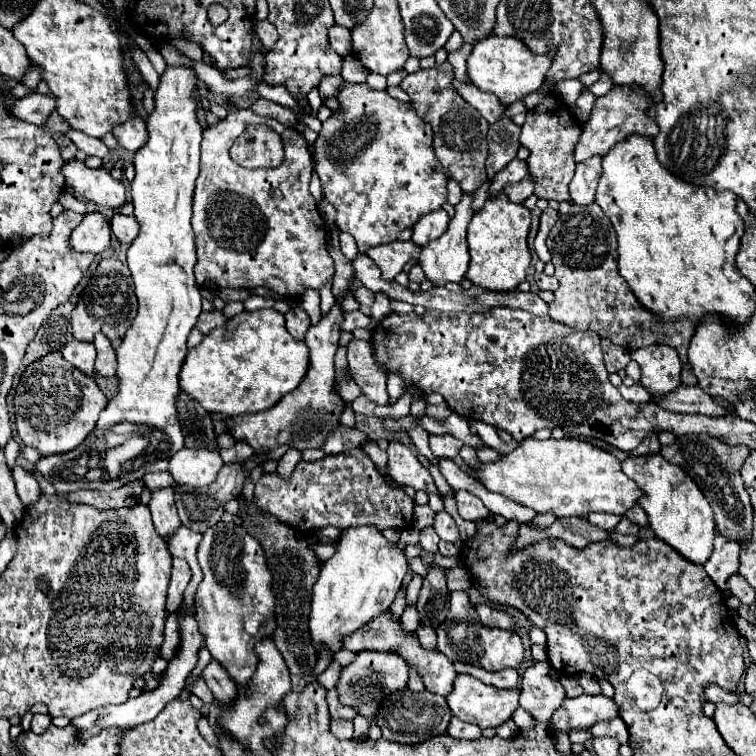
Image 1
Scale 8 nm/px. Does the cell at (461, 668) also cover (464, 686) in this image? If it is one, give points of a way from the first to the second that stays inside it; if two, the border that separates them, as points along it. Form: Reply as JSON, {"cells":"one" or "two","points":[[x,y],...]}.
{"cells":"two","points":[[457,674],[469,674],[472,678],[476,678],[476,680],[479,680],[484,684],[489,684],[490,686],[495,686],[496,688],[517,689]]}

